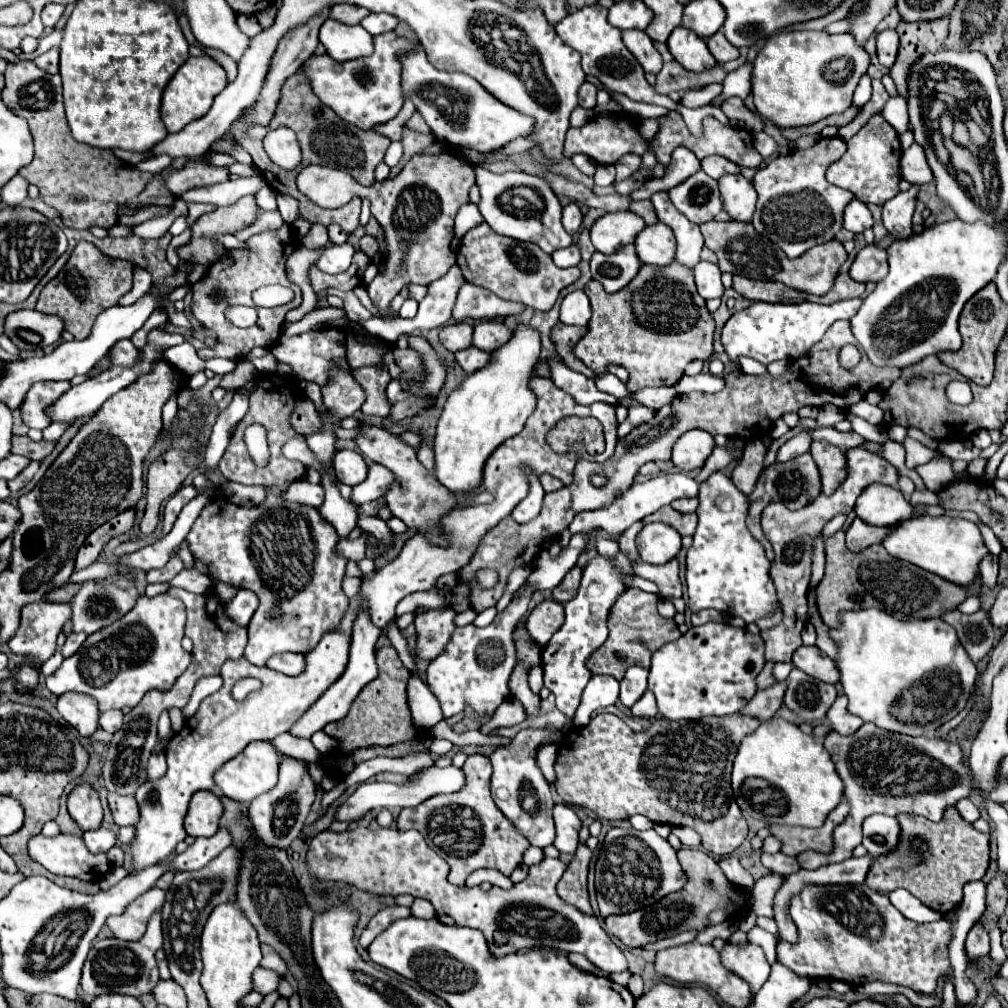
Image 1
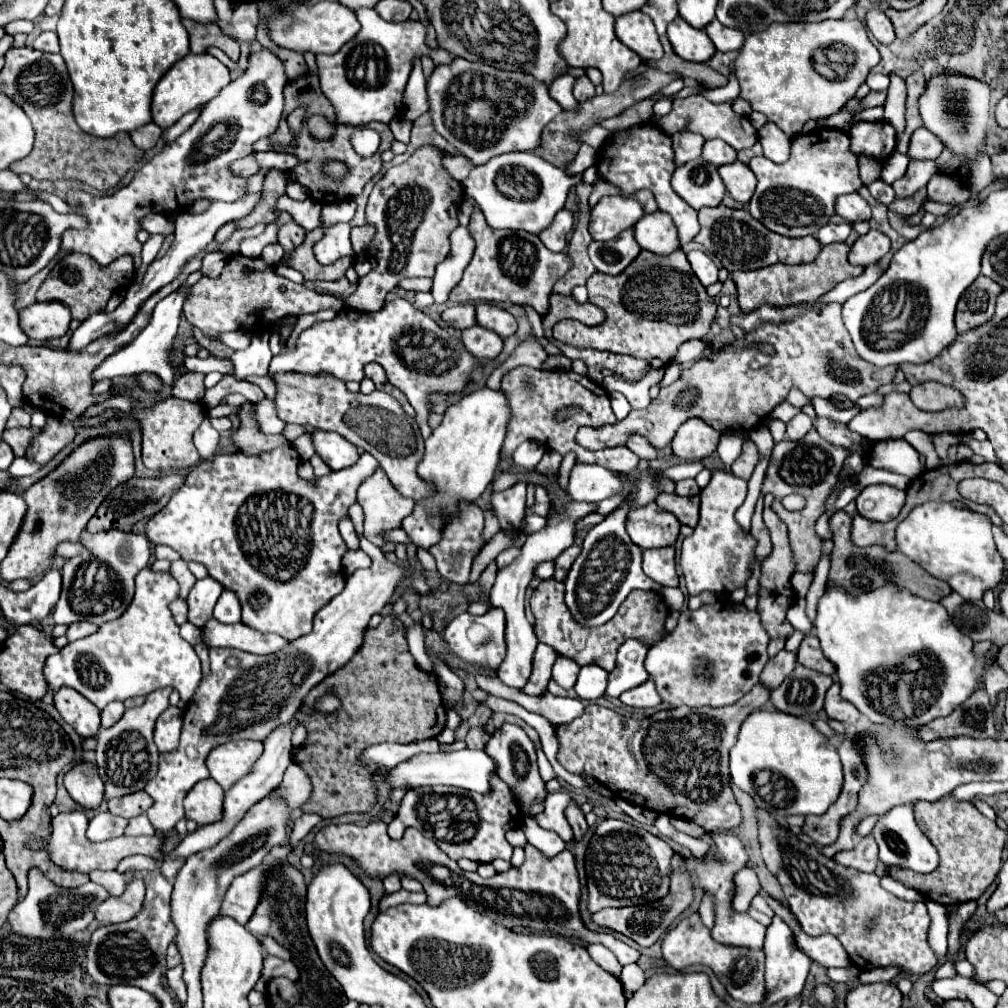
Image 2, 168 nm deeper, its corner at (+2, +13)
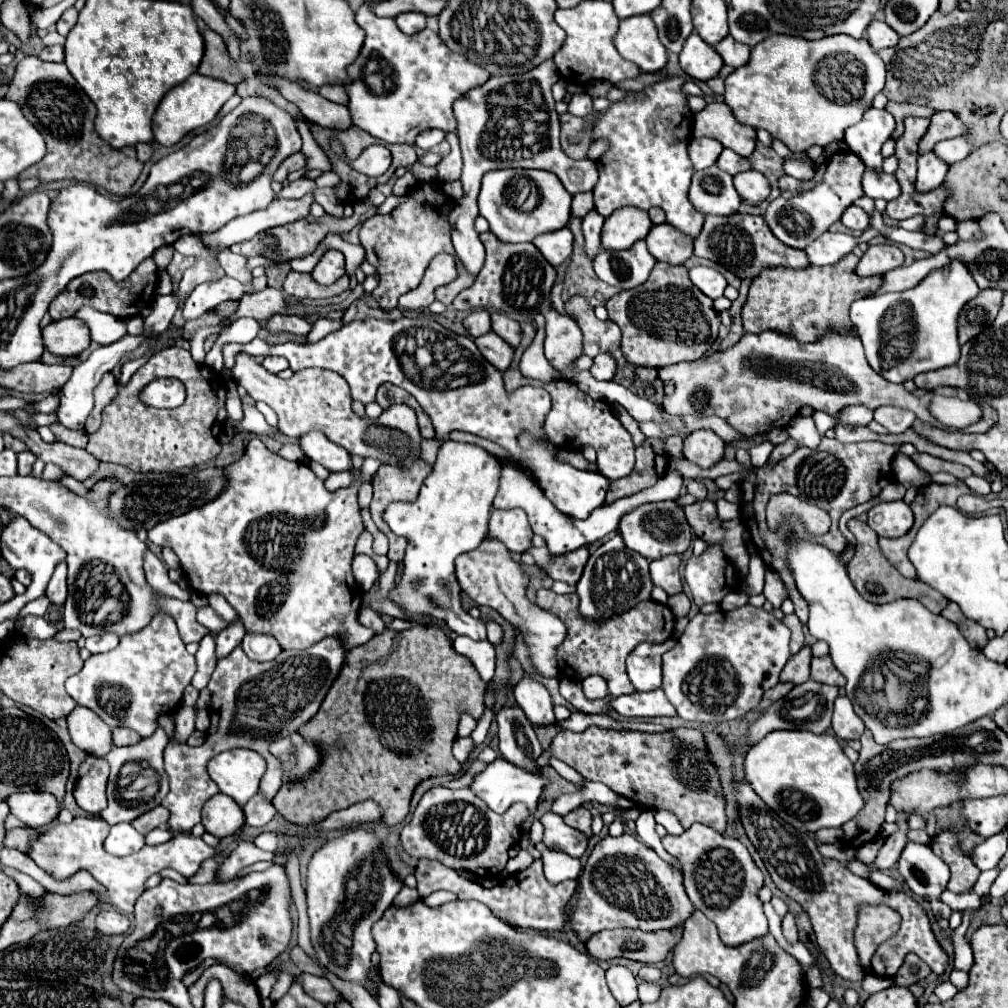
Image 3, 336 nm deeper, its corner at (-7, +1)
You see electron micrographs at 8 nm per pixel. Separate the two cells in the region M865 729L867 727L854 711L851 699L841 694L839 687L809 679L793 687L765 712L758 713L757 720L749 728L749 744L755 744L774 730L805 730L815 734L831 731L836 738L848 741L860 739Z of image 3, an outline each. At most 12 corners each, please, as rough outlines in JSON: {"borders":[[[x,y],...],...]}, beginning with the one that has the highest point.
{"borders":[[[793,687],[749,728],[749,744],[774,730],[830,731],[839,687]],[[839,695],[830,728],[846,741],[860,739],[867,727],[851,699]]]}

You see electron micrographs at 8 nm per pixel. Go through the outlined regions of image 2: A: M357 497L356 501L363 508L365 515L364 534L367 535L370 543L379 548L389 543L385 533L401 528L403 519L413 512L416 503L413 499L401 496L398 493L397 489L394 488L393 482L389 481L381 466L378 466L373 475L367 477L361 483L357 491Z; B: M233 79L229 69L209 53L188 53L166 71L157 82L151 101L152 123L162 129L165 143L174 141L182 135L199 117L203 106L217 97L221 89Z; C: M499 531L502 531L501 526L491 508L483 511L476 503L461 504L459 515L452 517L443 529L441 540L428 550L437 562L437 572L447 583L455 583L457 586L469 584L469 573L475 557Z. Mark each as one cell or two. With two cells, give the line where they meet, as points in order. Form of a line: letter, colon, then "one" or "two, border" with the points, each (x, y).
A: one
B: two, border (201, 109), (197, 107), (186, 112), (172, 125), (162, 130)
C: two, border (484, 511), (482, 537), (485, 542)

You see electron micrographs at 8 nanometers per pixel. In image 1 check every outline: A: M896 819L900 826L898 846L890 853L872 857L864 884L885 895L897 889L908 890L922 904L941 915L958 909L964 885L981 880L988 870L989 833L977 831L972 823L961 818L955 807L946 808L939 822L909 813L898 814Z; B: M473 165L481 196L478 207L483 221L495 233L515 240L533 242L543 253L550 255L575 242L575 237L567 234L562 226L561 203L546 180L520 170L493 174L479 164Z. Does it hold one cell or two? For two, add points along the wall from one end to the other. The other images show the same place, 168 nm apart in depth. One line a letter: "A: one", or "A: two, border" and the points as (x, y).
A: one
B: one

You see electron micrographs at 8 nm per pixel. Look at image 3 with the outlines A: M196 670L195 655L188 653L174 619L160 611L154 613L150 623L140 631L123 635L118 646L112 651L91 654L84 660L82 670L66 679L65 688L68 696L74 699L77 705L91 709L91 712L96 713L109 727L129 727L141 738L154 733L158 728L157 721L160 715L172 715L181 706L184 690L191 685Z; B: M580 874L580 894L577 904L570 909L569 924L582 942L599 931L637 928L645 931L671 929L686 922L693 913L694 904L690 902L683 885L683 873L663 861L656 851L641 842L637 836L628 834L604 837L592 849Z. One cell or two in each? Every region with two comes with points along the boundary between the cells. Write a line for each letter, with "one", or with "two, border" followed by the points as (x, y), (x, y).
A: one
B: one

